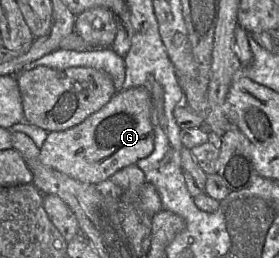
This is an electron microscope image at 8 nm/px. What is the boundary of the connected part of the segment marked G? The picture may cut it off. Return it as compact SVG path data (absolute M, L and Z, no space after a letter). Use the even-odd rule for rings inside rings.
M143 87L118 91L100 110L80 124L48 133L39 159L42 164L71 178L97 185L120 169L135 164L154 150L151 97Z

